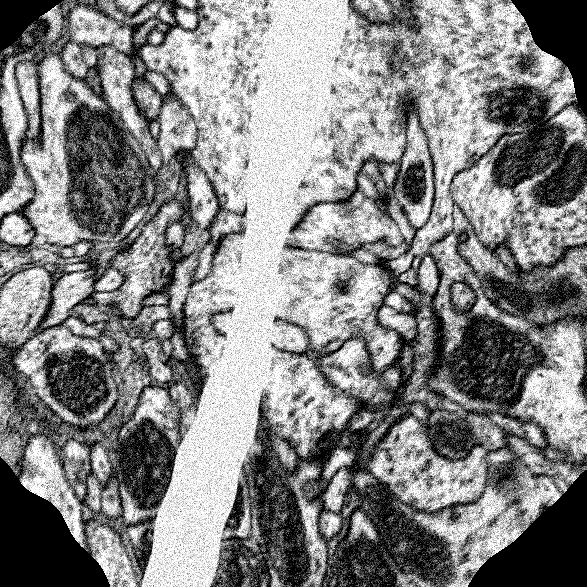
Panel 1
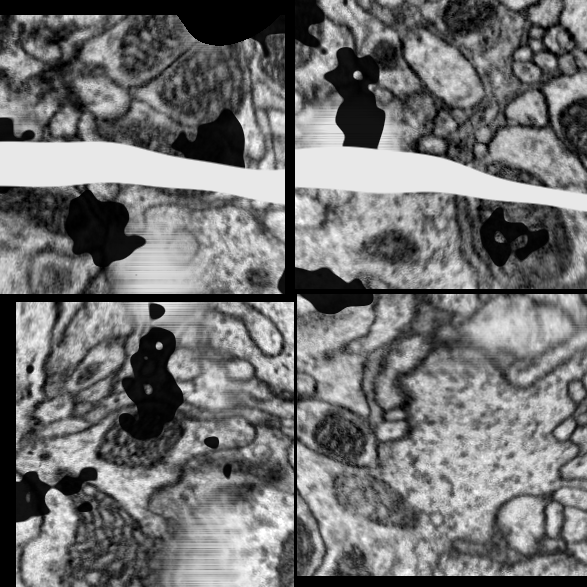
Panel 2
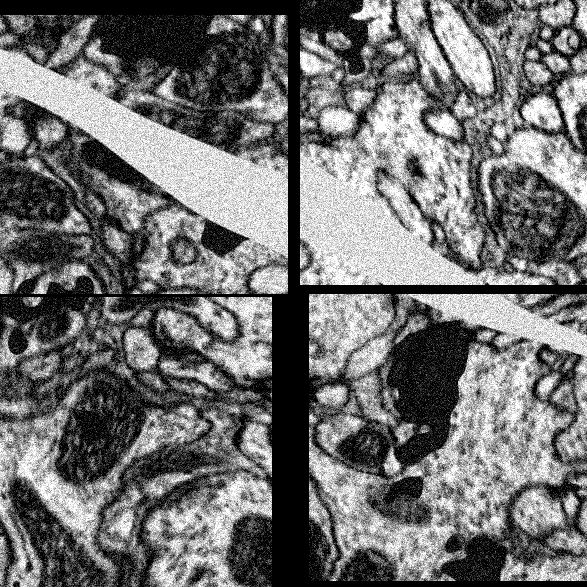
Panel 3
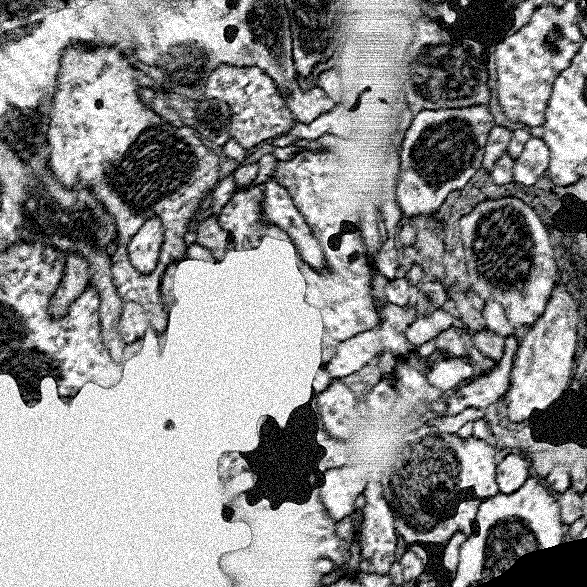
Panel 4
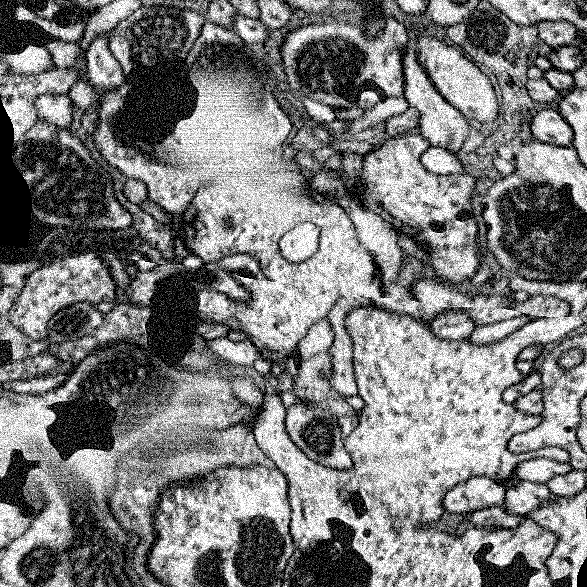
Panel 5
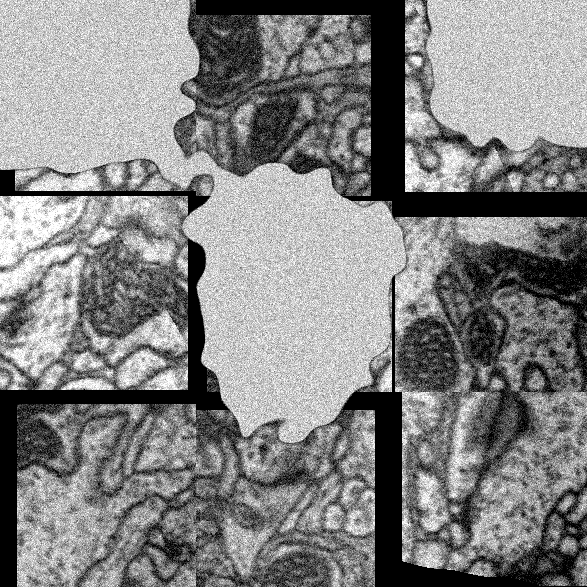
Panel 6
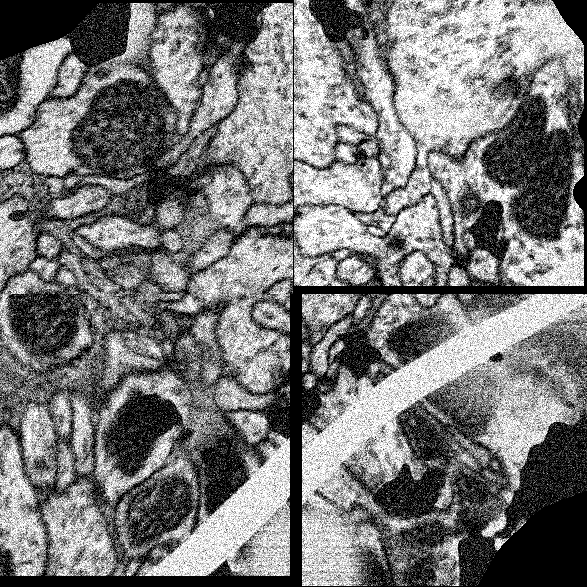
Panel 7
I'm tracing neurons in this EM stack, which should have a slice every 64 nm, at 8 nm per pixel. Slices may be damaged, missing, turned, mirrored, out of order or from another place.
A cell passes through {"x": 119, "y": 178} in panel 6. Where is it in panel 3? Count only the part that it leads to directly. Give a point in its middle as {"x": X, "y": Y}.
{"x": 557, "y": 64}

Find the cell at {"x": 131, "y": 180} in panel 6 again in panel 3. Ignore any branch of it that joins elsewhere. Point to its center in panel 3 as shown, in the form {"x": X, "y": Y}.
{"x": 559, "y": 42}

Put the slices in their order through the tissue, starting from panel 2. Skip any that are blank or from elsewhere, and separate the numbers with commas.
2, 3, 5, 1, 4, 7, 6

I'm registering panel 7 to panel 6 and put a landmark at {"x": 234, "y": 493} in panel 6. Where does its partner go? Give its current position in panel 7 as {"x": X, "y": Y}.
{"x": 168, "y": 363}

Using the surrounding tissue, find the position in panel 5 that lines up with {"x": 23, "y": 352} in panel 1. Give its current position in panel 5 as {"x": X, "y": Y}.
{"x": 398, "y": 43}

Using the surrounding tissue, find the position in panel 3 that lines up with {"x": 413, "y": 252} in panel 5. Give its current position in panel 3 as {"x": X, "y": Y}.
{"x": 429, "y": 219}

